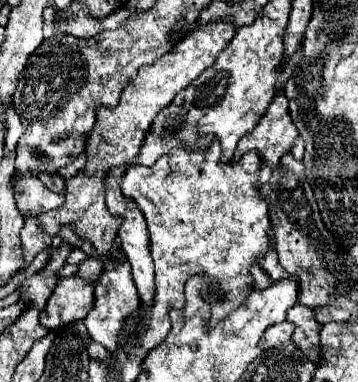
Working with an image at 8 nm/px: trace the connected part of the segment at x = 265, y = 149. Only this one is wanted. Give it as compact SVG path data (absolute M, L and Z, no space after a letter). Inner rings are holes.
M279 94L273 98L271 106L259 120L257 128L243 136L235 148L235 158L241 158L249 150L257 150L263 158L263 170L259 184L265 184L271 176L271 170L279 166L281 156L291 152L293 142L297 140L299 132L291 120L287 96Z

